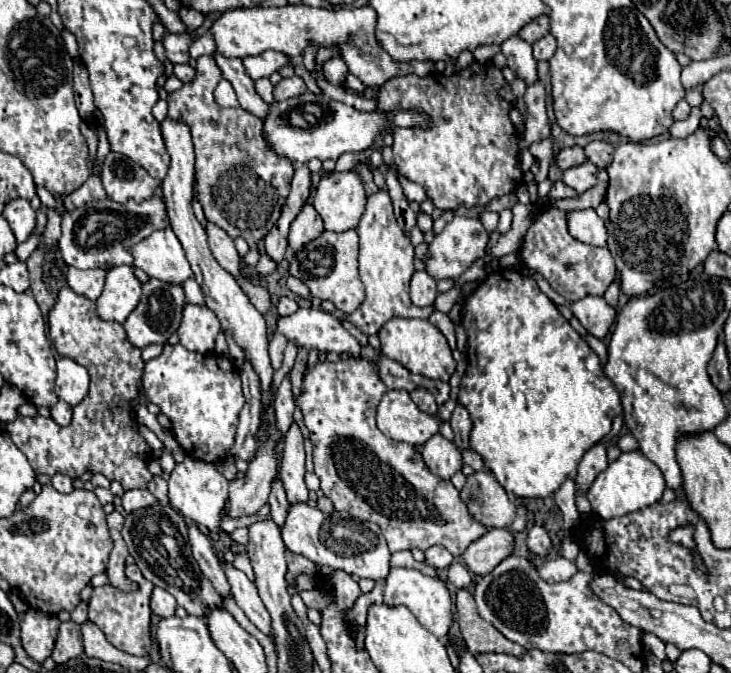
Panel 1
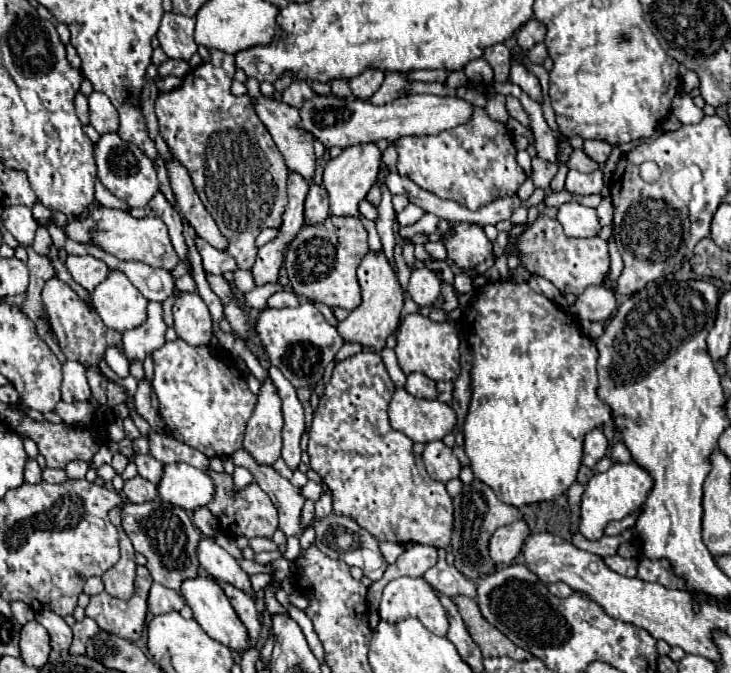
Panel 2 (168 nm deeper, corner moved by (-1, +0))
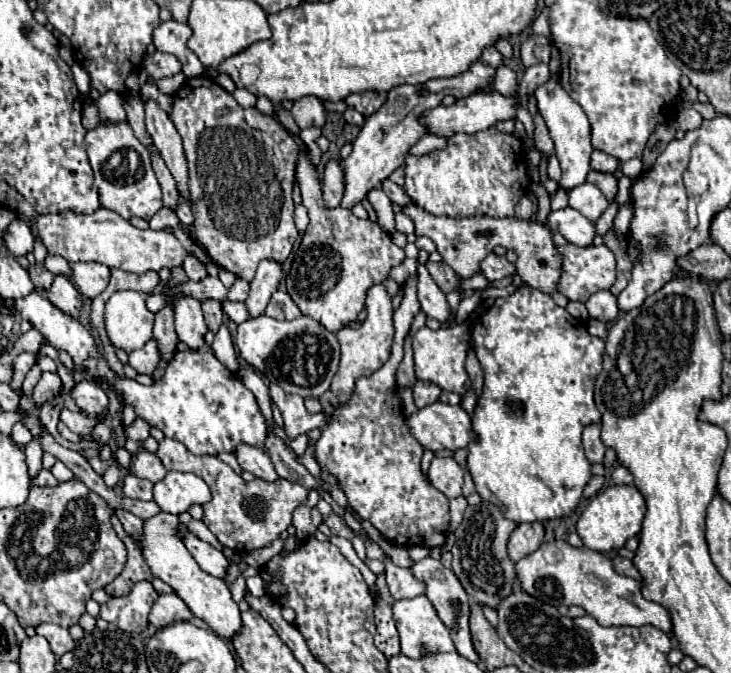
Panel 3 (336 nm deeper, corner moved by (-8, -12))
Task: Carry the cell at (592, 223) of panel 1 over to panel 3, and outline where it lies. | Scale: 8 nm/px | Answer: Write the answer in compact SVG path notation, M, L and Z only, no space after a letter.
M570 206L562 210L550 210L548 226L552 232L562 234L570 244L588 246L594 240L594 224Z

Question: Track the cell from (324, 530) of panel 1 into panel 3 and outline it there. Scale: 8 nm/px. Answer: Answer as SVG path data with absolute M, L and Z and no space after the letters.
M238 444L234 450L234 456L242 470L248 470L262 480L278 480L278 474L274 472L274 466L270 464L270 458L266 456L264 448L254 448L250 444Z

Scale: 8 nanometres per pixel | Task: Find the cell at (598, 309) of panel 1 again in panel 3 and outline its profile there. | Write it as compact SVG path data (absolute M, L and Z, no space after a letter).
M608 290L594 292L586 300L586 310L592 318L602 320L602 322L612 322L618 318L618 306L616 306L616 296Z

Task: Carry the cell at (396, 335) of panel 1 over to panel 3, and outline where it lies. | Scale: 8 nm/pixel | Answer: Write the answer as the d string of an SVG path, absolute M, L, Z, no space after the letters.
M468 322L456 324L452 328L438 328L438 330L422 328L412 338L412 348L414 348L416 378L434 382L442 390L456 392L460 396L466 394L466 390L470 388L470 378L465 370L466 354L470 350L470 326L468 326Z

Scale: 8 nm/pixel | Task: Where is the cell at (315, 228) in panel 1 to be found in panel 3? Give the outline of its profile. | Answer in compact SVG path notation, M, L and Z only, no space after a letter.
M328 160L324 166L322 176L322 192L324 192L324 204L334 208L340 204L344 194L344 166L340 160Z

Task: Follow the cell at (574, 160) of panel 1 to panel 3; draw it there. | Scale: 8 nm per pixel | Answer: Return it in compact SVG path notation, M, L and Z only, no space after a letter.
M590 170L586 182L596 184L596 186L602 190L602 194L604 194L610 202L614 200L614 196L616 196L616 192L618 192L618 180L616 180L614 174L604 174L604 172Z

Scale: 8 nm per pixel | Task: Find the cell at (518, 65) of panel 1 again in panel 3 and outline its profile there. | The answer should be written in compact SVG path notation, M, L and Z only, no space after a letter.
M549 79L542 88L538 88L538 92L534 96L536 96L536 102L538 102L538 110L540 110L542 118L546 120L546 126L550 130L550 138L554 140L556 158L560 160L560 166L562 166L560 188L572 190L574 186L578 186L586 180L586 174L590 170L590 154L592 154L594 148L592 148L592 142L590 142L592 128L590 128L588 116L584 114L584 110L568 96L568 92L555 79Z

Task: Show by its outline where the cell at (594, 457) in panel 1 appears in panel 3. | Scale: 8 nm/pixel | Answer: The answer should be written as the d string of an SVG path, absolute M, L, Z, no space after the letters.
M588 424L582 432L582 444L590 462L602 462L606 446L600 440L600 424Z

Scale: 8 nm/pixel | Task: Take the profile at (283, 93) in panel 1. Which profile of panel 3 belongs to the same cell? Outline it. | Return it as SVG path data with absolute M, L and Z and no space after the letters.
M304 96L296 100L290 112L300 128L310 128L310 126L322 128L326 122L326 110L316 96Z

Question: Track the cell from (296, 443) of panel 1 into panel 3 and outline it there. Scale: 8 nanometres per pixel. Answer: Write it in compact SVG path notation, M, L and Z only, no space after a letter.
M270 384L270 398L272 404L276 404L282 412L284 428L290 438L296 438L298 434L308 434L310 430L324 426L328 422L324 410L318 414L308 414L304 408L304 398L298 394L284 392L278 384Z

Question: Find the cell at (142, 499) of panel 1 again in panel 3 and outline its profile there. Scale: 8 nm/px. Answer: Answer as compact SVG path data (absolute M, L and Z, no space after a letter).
M126 474L122 482L122 490L126 496L136 498L136 500L152 500L152 482L138 478L134 474Z

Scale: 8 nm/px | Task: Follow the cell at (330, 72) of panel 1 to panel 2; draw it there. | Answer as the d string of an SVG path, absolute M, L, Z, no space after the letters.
M335 78L335 80L331 80L331 90L339 98L349 98L351 96L351 88L349 88L349 80L347 78Z

